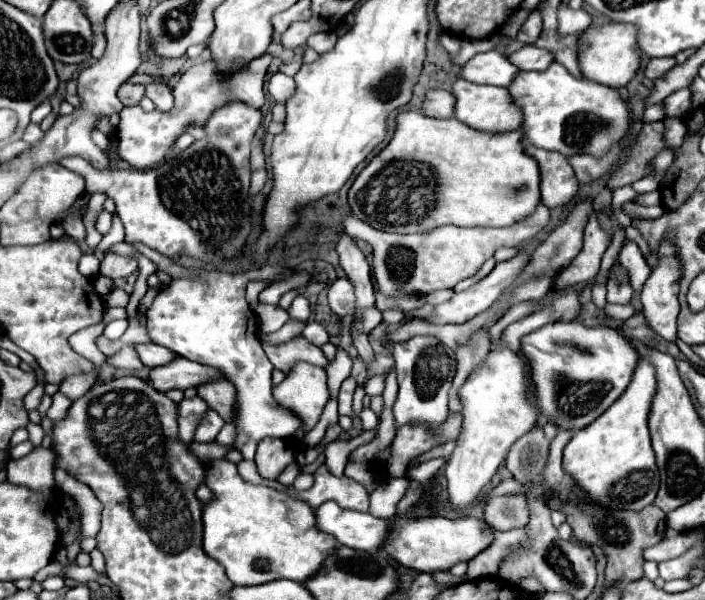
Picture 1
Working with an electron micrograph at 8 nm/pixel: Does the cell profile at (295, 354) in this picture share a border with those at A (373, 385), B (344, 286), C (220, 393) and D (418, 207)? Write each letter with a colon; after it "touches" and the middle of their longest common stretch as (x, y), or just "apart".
A: apart
B: apart
C: apart
D: apart

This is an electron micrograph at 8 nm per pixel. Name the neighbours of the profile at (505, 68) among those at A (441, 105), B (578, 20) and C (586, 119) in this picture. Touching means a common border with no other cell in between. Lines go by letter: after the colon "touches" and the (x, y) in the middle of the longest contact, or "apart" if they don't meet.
A: apart
B: apart
C: touches (514, 78)

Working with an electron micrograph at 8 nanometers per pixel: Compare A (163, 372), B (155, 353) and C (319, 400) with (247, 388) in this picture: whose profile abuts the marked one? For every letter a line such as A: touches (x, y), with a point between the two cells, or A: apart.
A: touches (202, 364)
B: touches (165, 346)
C: touches (287, 410)

